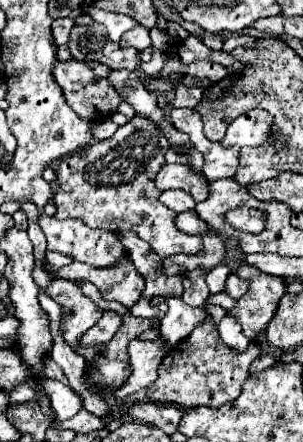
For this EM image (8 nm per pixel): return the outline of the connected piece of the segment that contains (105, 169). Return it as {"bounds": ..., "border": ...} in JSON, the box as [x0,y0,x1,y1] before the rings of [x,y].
{"bounds":[53,117,201,257],"border":[[[133,117],[125,131],[117,131],[107,141],[95,141],[85,149],[57,161],[57,191],[53,193],[55,215],[63,219],[81,219],[93,229],[109,229],[111,233],[135,231],[151,249],[169,257],[175,253],[197,253],[201,237],[187,235],[175,227],[175,213],[159,203],[161,191],[153,179],[169,149],[167,139],[145,117]]]}

